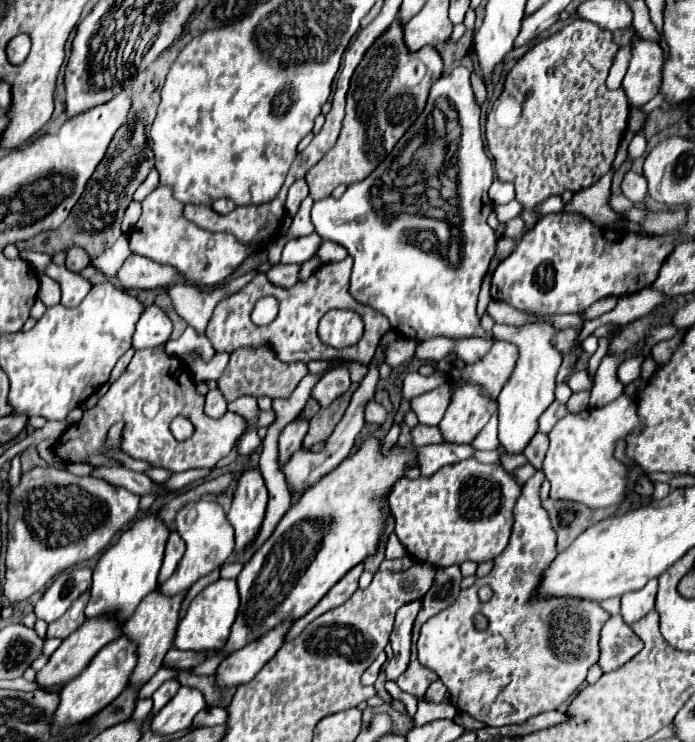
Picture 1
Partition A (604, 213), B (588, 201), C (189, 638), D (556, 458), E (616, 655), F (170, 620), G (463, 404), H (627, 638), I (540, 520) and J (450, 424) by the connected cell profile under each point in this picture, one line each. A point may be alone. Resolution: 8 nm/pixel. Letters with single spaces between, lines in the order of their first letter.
A B
C
D
E H
F
G J
I

